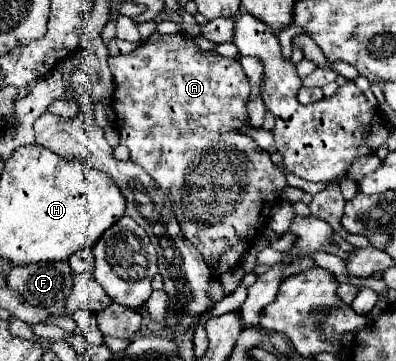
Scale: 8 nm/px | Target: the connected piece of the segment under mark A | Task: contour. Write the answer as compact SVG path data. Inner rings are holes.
M153 33L129 55L109 57L109 69L115 79L113 109L119 123L119 141L129 147L131 161L147 169L157 185L179 207L179 225L187 241L203 255L209 267L227 263L235 267L251 249L263 225L269 221L269 209L277 203L279 193L287 187L269 153L259 149L253 139L239 137L249 127L245 103L249 99L249 81L237 59L221 57L215 51L201 51L189 35Z

